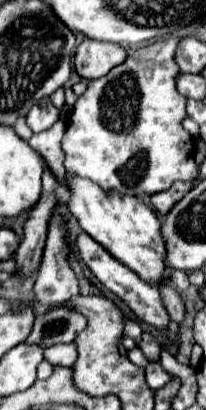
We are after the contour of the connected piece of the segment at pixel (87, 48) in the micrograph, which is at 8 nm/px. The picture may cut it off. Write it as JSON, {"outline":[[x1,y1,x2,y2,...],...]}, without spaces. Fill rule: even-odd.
{"outline":[[84,39,74,55,74,69,82,79,104,77,110,69,124,63,128,53,120,45,112,43,94,43]]}

